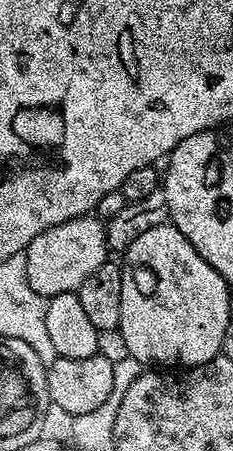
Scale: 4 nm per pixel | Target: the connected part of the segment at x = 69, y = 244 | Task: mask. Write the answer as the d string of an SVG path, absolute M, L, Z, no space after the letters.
M87 215L68 219L68 223L60 227L60 231L36 235L26 271L28 283L32 283L32 291L47 299L61 293L72 293L80 287L80 283L84 283L84 279L88 279L88 275L92 275L92 271L96 271L96 267L103 265L107 259L108 246L103 218Z

